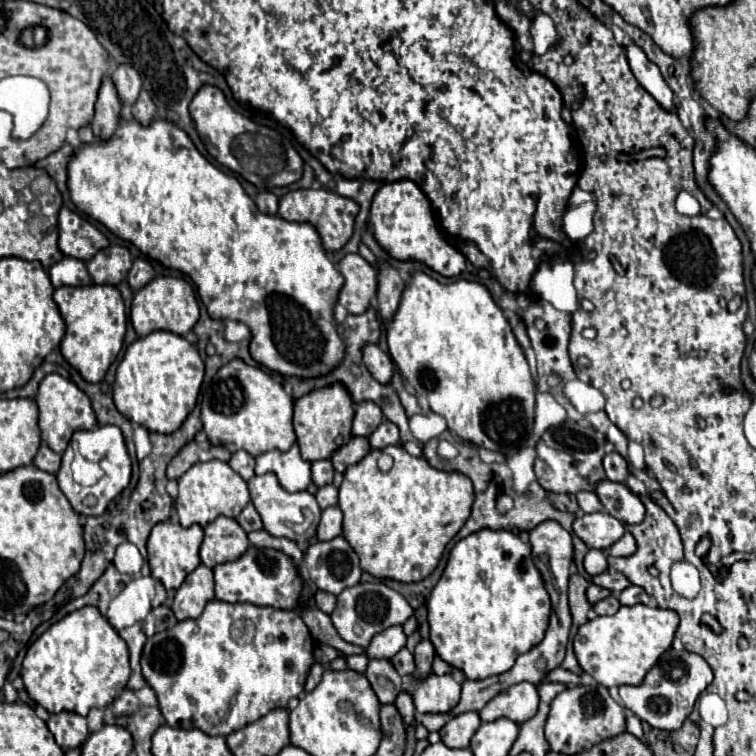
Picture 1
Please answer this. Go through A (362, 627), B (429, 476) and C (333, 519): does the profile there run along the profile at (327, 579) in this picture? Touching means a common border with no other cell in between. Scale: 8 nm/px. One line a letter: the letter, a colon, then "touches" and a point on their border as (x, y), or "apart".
A: touches (348, 587)
B: touches (354, 551)
C: touches (329, 540)

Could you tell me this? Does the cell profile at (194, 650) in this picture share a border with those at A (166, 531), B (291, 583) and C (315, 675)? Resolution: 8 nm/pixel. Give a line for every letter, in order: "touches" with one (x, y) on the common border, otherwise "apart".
A: apart
B: touches (256, 604)
C: touches (307, 676)

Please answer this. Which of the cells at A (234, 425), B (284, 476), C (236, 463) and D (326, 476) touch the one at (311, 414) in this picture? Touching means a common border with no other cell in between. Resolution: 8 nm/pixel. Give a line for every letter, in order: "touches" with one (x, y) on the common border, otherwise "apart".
A: touches (292, 422)
B: touches (301, 455)
C: apart
D: touches (320, 460)

